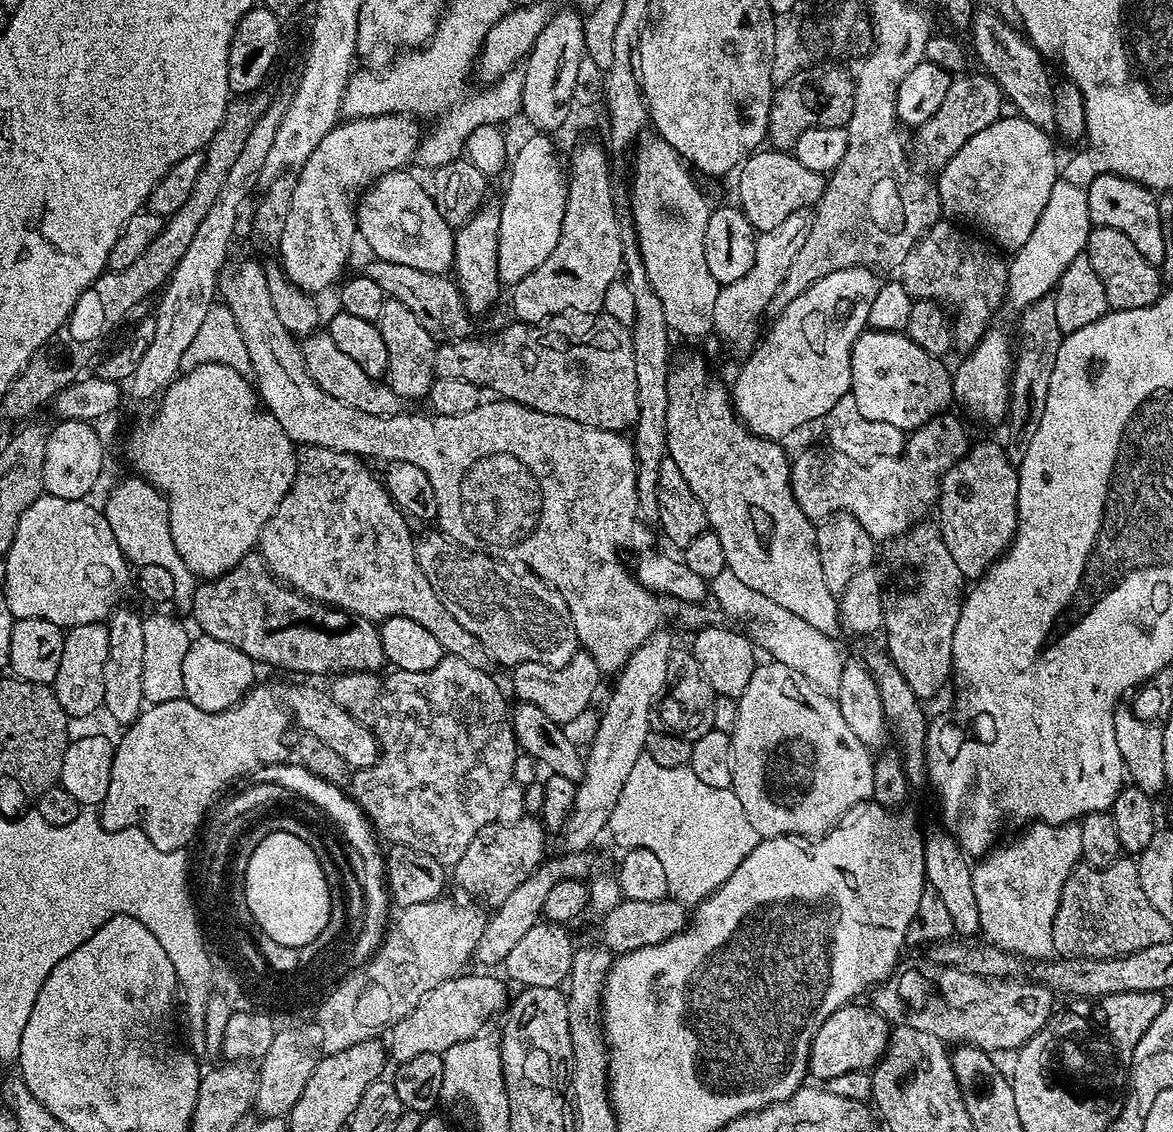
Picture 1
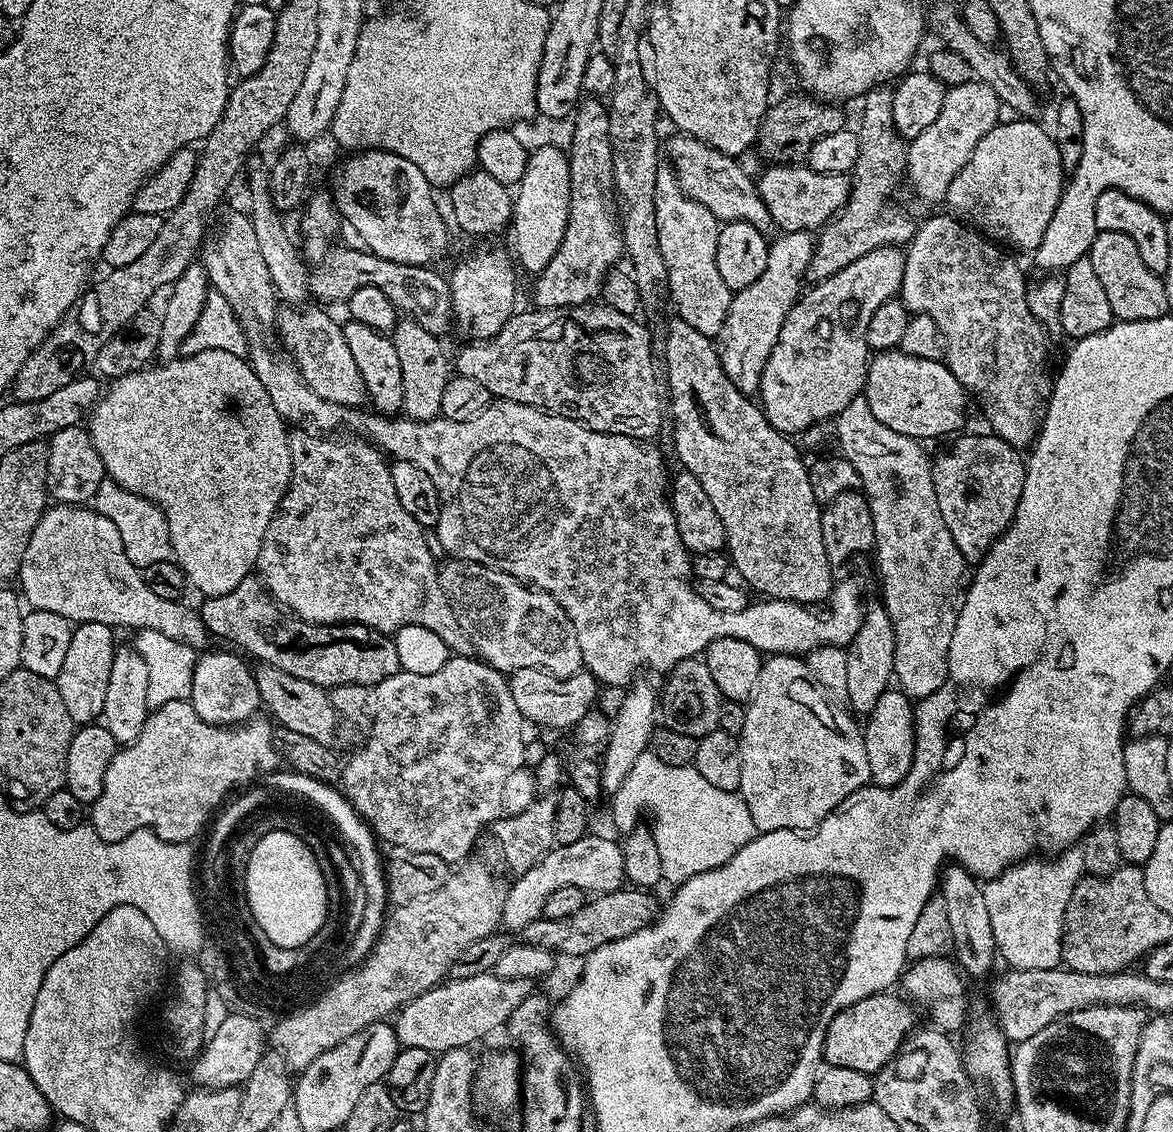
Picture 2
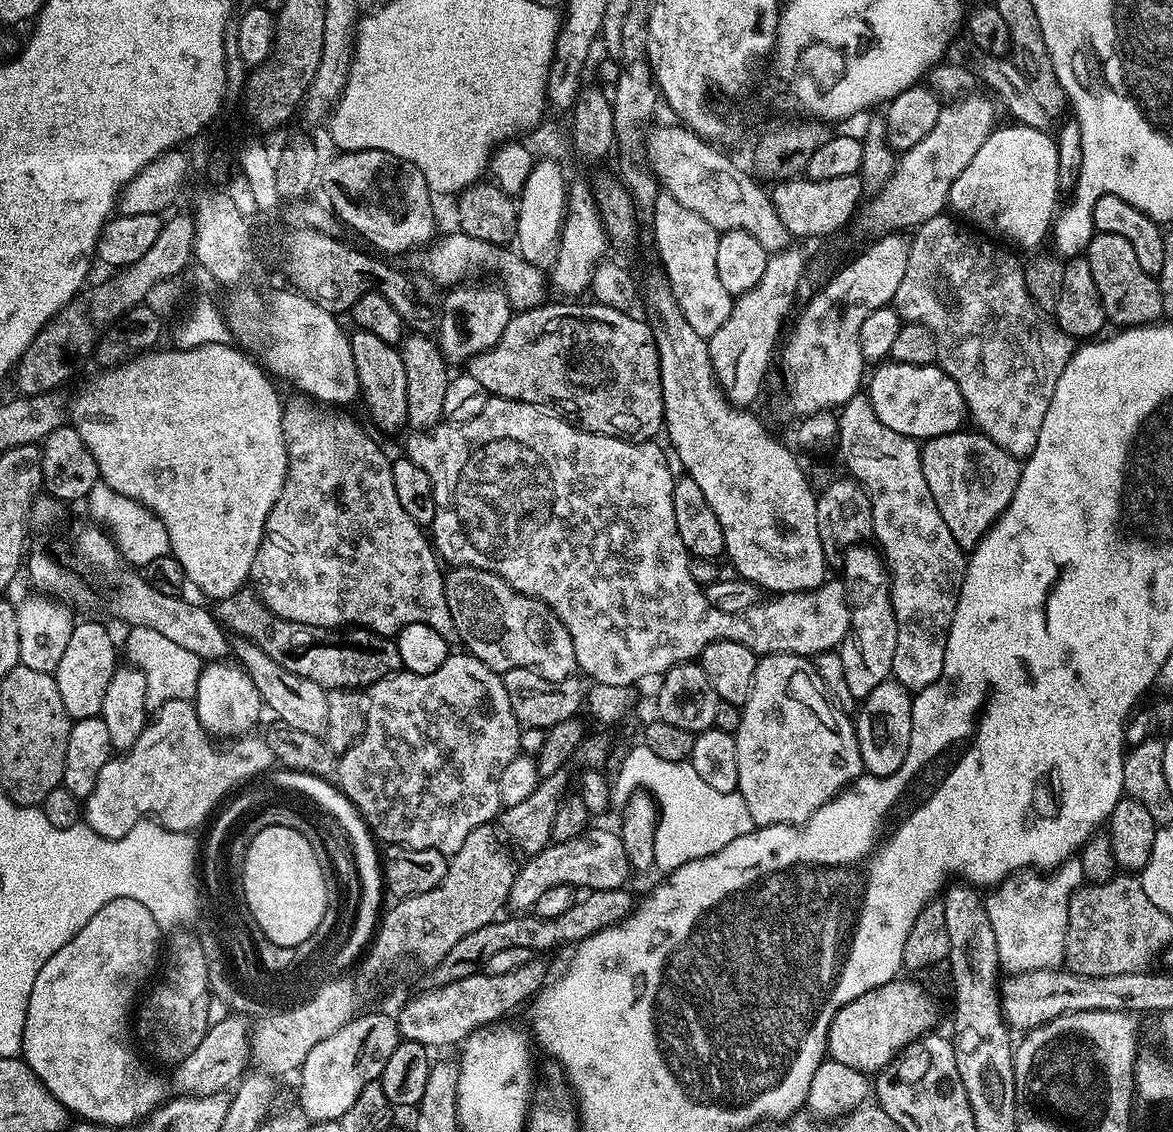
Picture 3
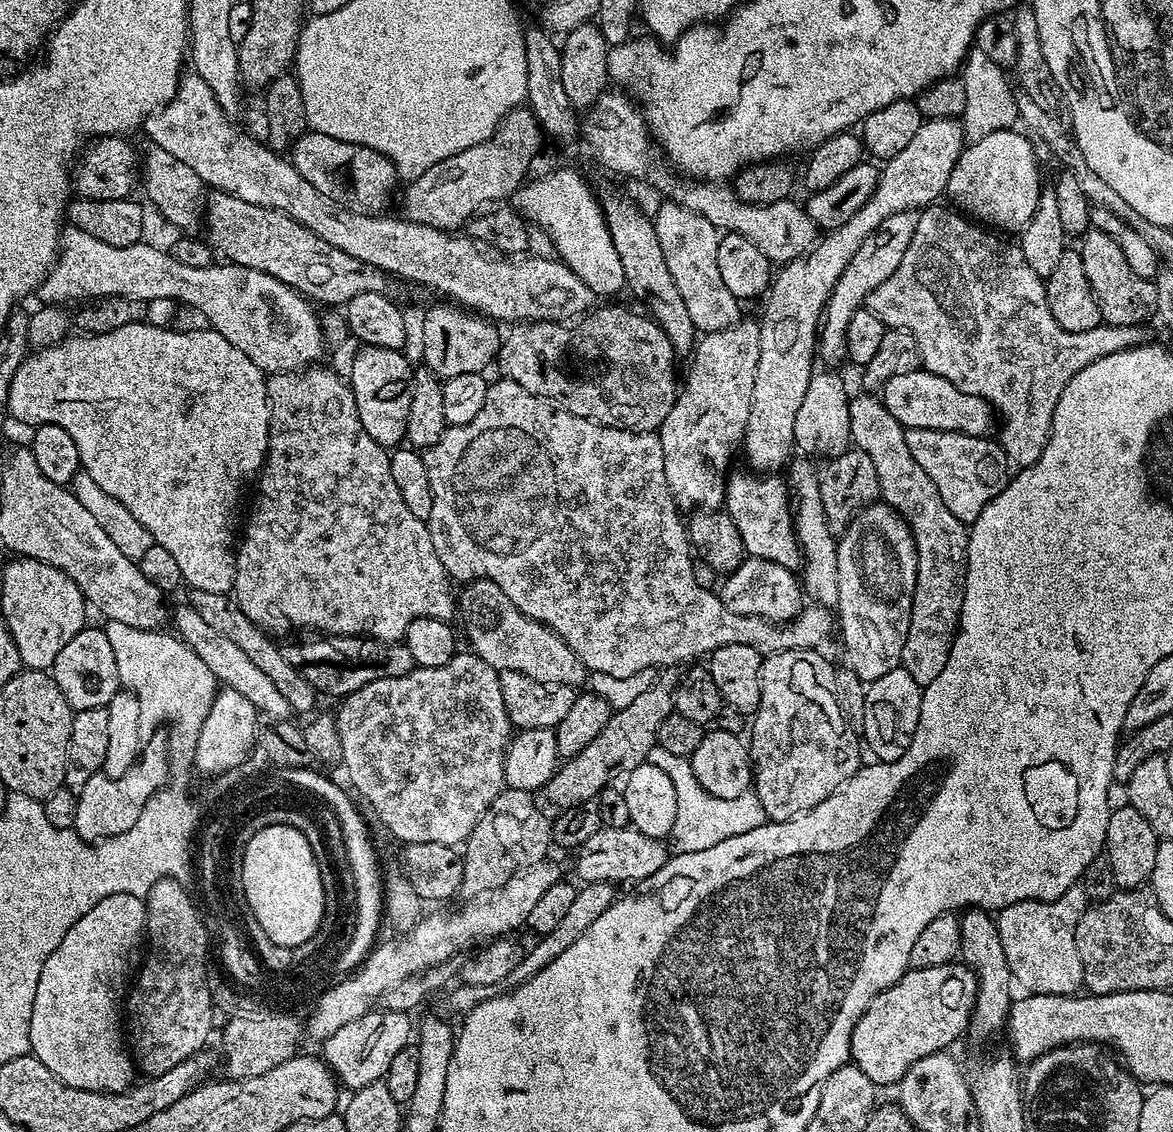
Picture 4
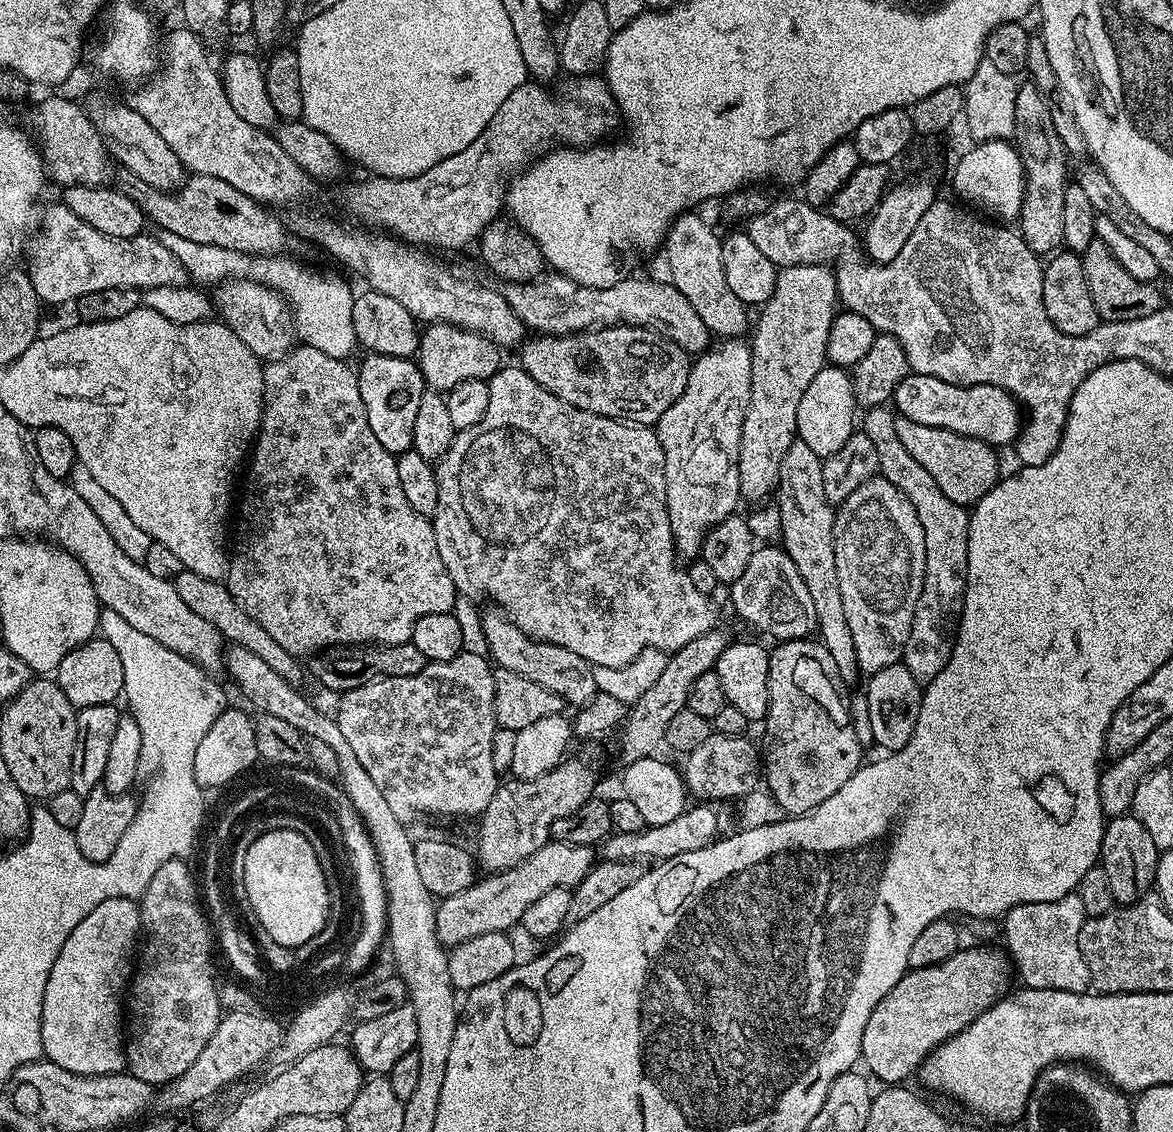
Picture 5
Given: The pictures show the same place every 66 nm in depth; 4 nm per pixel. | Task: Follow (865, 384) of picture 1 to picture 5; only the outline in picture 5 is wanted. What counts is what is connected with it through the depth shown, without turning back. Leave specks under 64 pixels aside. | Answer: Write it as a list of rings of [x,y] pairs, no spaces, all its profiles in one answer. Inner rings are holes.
[[[910,374],[902,378],[902,382],[896,387],[894,397],[895,411],[899,415],[910,418],[914,422],[922,422],[922,426],[938,426],[939,428],[949,428],[963,436],[973,436],[979,440],[984,440],[993,446],[1000,444],[1011,445],[1016,437],[1020,435],[1022,427],[1022,408],[1016,400],[1006,390],[998,386],[970,386],[963,388],[950,382],[942,382],[942,378],[930,378],[929,376],[918,376]]]

